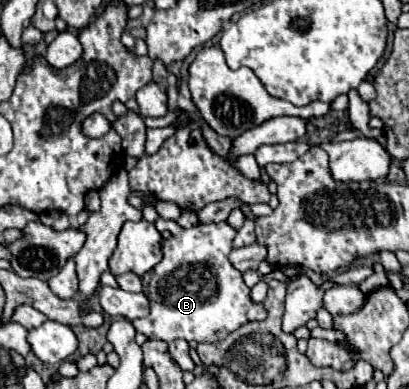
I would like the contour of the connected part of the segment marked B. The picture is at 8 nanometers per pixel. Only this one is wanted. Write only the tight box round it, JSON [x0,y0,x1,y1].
[133,217,267,342]

